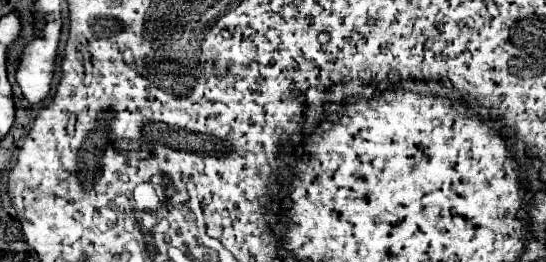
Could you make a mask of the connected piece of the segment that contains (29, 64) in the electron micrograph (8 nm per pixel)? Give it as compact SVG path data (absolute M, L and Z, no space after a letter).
M49 30L43 34L43 42L33 40L33 44L23 48L21 54L21 64L17 70L17 84L23 90L23 96L27 98L29 104L41 104L49 92L51 92L51 82L55 74L55 58L57 58L57 48L59 48L59 34L57 32L57 46L53 44L53 38L49 36Z

